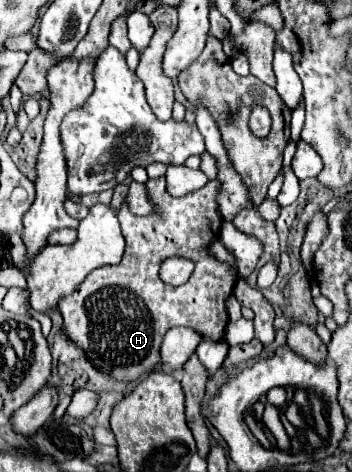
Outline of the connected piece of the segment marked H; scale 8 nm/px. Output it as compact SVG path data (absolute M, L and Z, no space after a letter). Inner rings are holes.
M156 178L146 182L150 198L160 208L160 216L146 216L140 218L130 212L128 202L124 200L118 208L118 220L122 224L122 232L126 238L126 252L120 264L116 266L102 266L96 268L86 276L86 280L78 286L78 290L60 300L62 316L64 316L64 334L70 342L74 342L82 352L86 352L88 360L92 360L92 366L112 376L114 380L122 382L136 382L144 372L150 372L160 364L160 346L164 340L164 334L174 326L188 326L196 330L202 338L210 340L224 340L224 330L228 324L228 312L226 312L226 298L236 286L236 270L220 262L212 252L210 244L216 240L218 230L224 222L220 208L218 208L218 194L220 194L220 182L208 180L208 184L192 194L186 194L182 198L172 198L166 192L166 180ZM166 258L190 258L194 262L194 272L190 280L182 286L168 286L160 278L160 264Z

